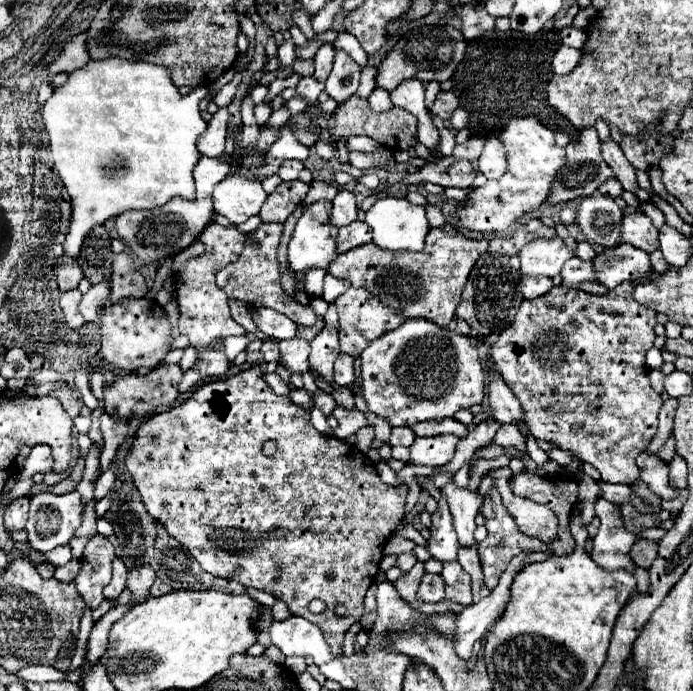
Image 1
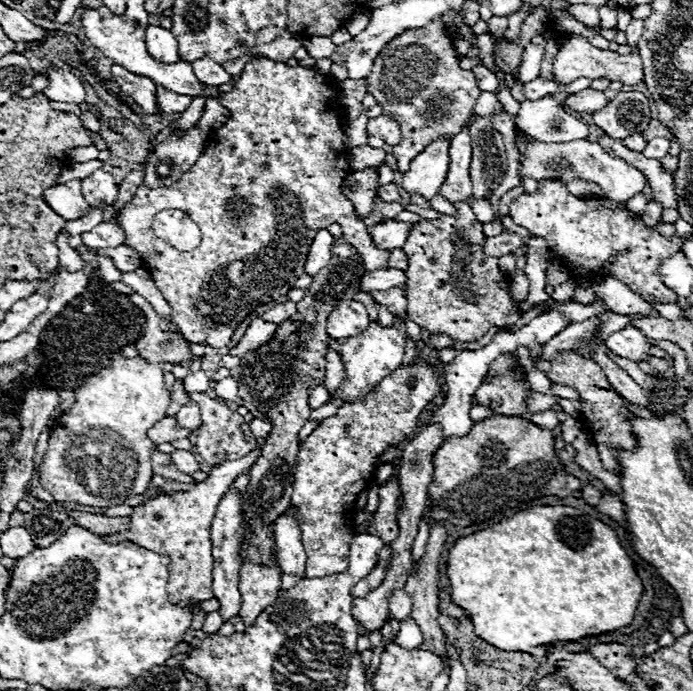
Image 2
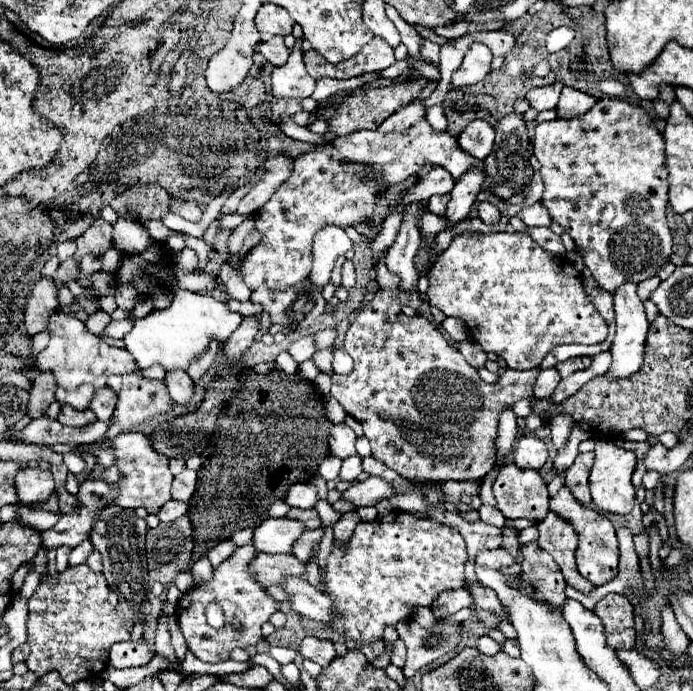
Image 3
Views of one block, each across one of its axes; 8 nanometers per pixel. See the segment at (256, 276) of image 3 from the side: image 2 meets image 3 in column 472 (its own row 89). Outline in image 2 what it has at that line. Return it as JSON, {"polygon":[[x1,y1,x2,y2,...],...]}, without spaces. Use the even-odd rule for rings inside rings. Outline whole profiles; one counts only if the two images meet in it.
{"polygon":[[156,86,156,92,158,92,158,108,162,110,162,114,172,114,172,112,182,114,192,102,188,94,174,94,162,86]]}

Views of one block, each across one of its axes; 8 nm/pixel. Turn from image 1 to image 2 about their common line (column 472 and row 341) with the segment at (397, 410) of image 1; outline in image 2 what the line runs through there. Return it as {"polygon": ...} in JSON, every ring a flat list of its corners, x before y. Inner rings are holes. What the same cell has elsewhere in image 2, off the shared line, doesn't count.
{"polygon":[[396,318,396,324,394,324,392,328,382,328,382,326,378,326,378,322,370,322,370,326,368,326,362,334,358,334,358,336,354,336,354,338,346,338,344,344,342,344,342,350,340,350,342,362,344,362,344,368,346,368,346,384,340,388,340,392,336,394,336,398,338,398,338,400,348,398,346,402,350,402,350,400,362,398,362,396,366,396,368,392,372,392,372,388,374,388,384,376,388,376,392,370,400,368,402,358,404,358,404,350,406,350,406,330,404,330,404,322,402,322,400,318]]}

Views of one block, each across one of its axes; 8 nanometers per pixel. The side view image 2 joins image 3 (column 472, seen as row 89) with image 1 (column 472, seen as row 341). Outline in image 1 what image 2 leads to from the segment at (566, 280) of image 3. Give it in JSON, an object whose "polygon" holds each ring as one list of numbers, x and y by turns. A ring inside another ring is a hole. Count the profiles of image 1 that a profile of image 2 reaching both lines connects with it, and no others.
{"polygon":[[516,118,502,132,502,142,508,144,508,170,498,180,488,180,482,188,468,188,466,202,458,208,462,228,478,232,506,232,518,218,540,208,546,200,552,180,564,166,566,152,554,144,554,132,542,126,536,118]]}

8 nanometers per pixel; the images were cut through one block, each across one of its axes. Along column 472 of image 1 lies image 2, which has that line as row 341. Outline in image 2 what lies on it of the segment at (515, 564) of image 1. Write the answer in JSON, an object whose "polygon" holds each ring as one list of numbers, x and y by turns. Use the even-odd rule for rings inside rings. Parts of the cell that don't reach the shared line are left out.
{"polygon":[[626,326,626,328,610,334,604,340,604,344,614,354,630,358,630,360,646,360,650,356,648,350,652,348,652,344,646,342,646,338,632,326]]}

